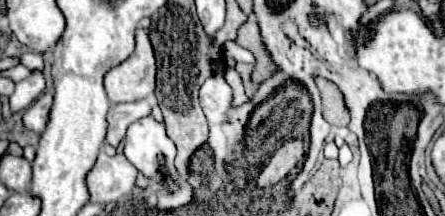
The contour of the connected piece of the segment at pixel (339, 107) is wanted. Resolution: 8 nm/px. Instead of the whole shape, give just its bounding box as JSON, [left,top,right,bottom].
[314,76,350,126]

